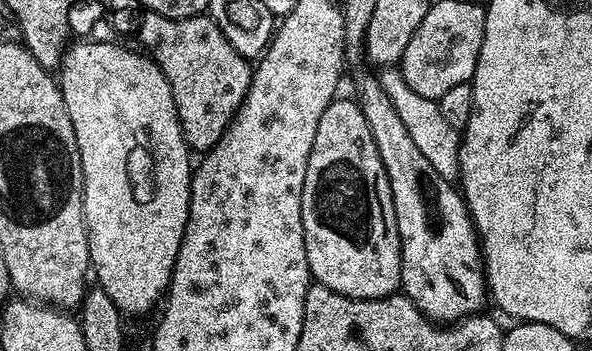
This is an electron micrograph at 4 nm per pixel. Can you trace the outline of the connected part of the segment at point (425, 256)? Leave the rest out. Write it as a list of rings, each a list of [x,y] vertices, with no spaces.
[[[357,72],[353,76],[353,80],[357,83],[356,99],[361,105],[363,114],[367,118],[367,122],[371,126],[371,134],[375,146],[379,150],[379,158],[383,158],[383,166],[387,170],[387,178],[391,186],[391,194],[393,195],[393,205],[395,206],[395,218],[397,219],[397,229],[399,230],[399,238],[401,239],[401,287],[400,291],[408,296],[413,304],[434,322],[456,322],[464,320],[466,316],[476,316],[482,311],[481,308],[487,304],[487,277],[485,275],[485,257],[481,254],[481,241],[477,234],[477,228],[473,224],[473,217],[469,214],[469,207],[465,204],[465,198],[461,195],[456,187],[453,188],[448,183],[446,177],[439,174],[439,170],[435,170],[435,166],[431,166],[431,162],[427,162],[419,146],[415,146],[415,142],[411,139],[411,134],[407,134],[407,126],[403,126],[403,118],[399,118],[399,110],[395,110],[395,106],[391,102],[391,98],[387,98],[387,94],[383,90],[380,79],[376,75],[373,76],[369,72]]]

